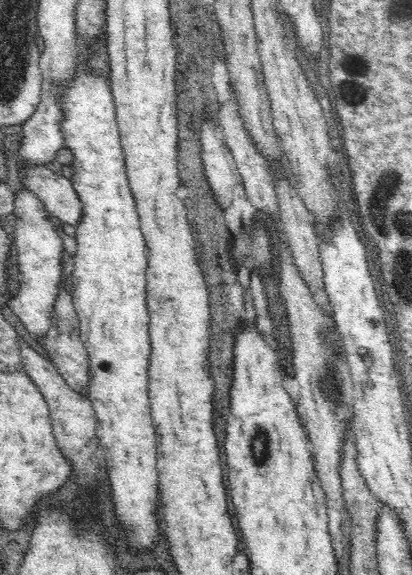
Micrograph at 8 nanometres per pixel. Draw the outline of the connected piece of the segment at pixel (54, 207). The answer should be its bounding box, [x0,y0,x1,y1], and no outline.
[23,165,83,225]

